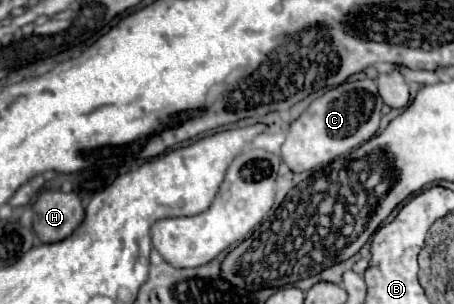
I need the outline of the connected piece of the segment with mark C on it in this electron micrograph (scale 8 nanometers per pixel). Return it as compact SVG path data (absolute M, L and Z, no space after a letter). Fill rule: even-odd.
M346 80L344 84L316 98L302 112L302 116L290 124L290 130L282 144L282 160L292 172L306 172L322 164L330 164L338 156L362 146L362 142L370 140L376 134L382 118L380 110L382 98L374 80Z

